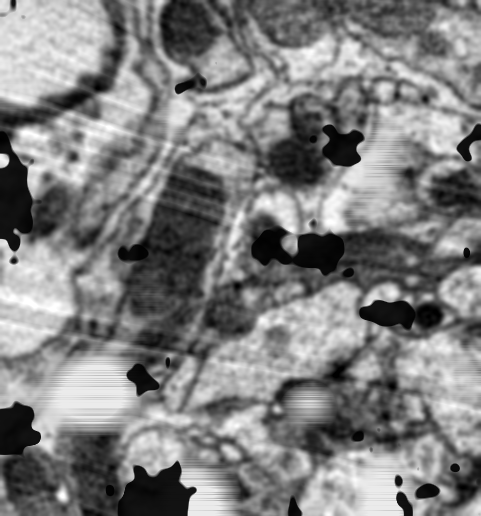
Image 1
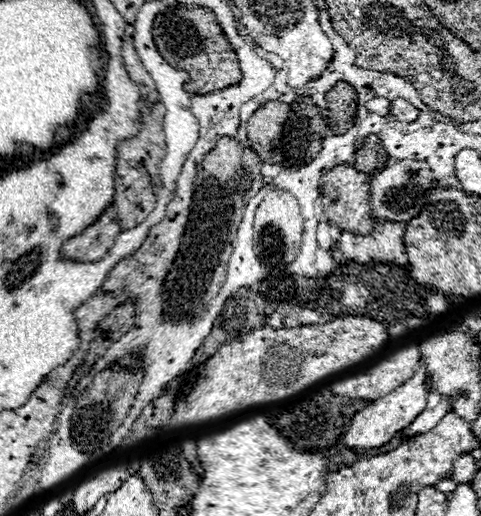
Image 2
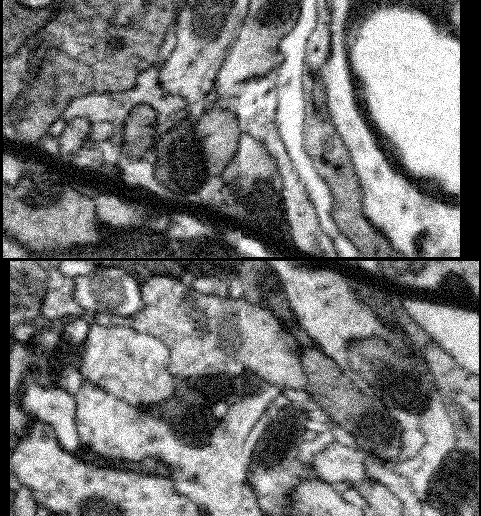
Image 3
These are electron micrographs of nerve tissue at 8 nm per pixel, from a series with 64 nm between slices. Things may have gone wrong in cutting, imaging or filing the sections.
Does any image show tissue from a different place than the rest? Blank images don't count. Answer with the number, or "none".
none

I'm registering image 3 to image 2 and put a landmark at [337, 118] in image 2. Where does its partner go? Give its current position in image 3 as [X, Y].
[139, 145]

